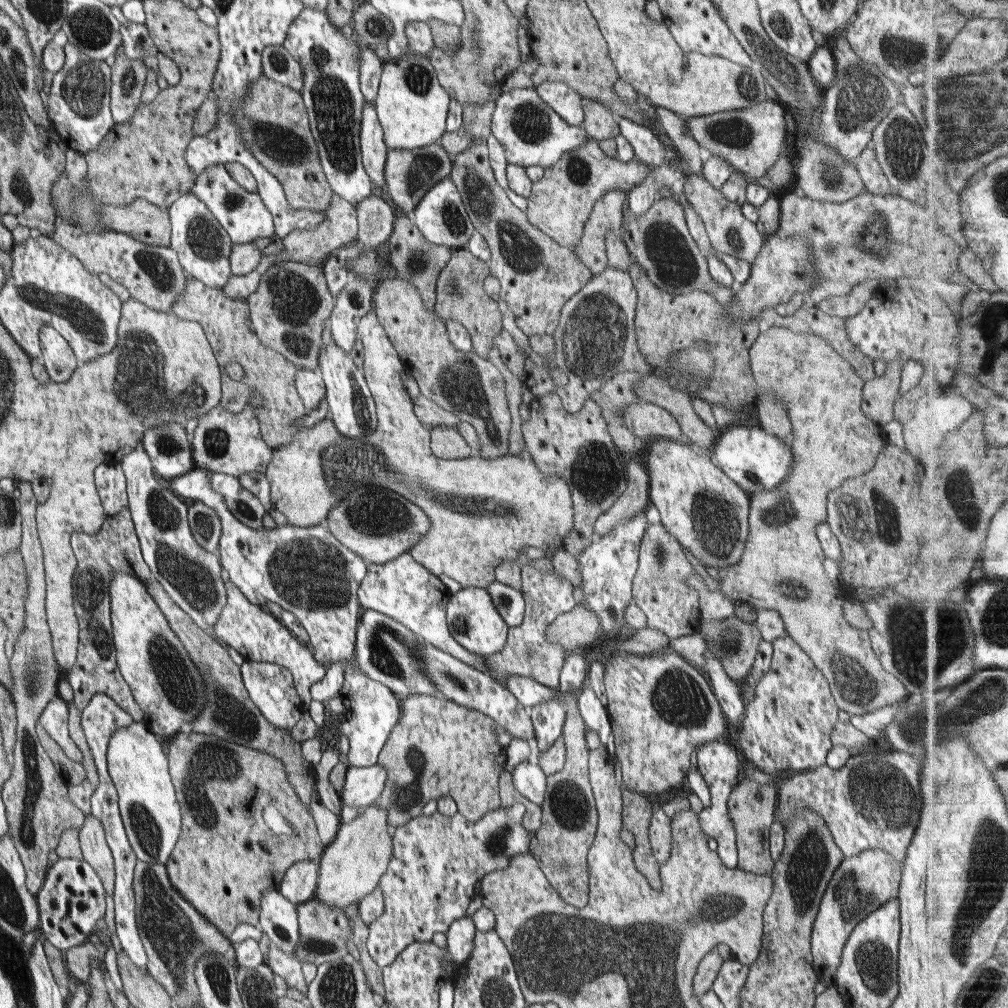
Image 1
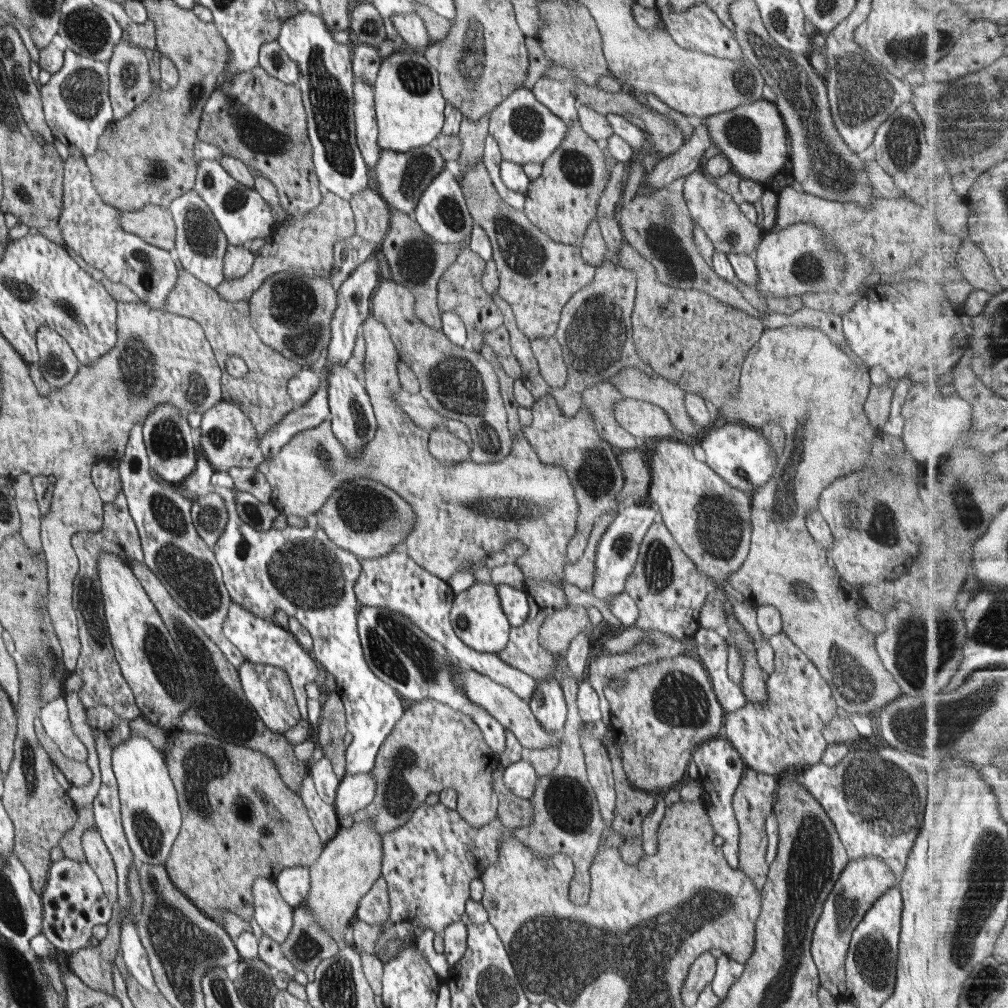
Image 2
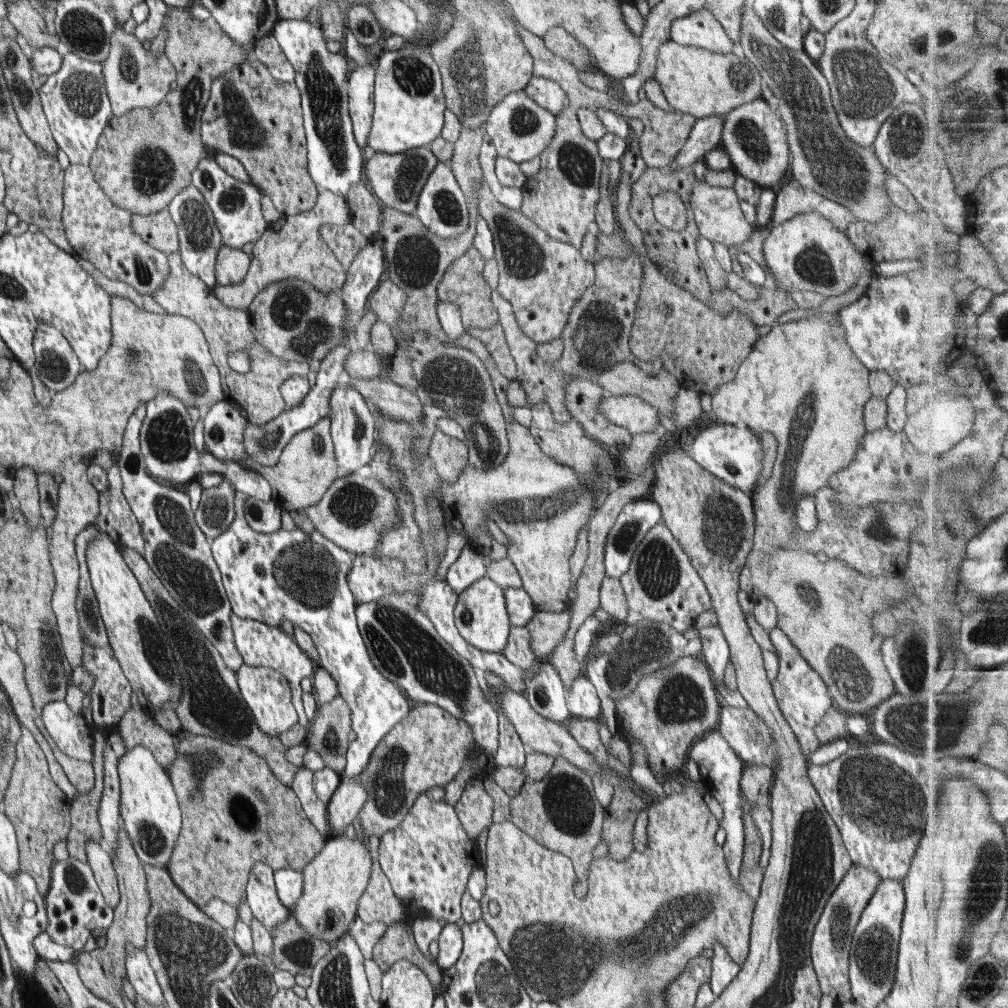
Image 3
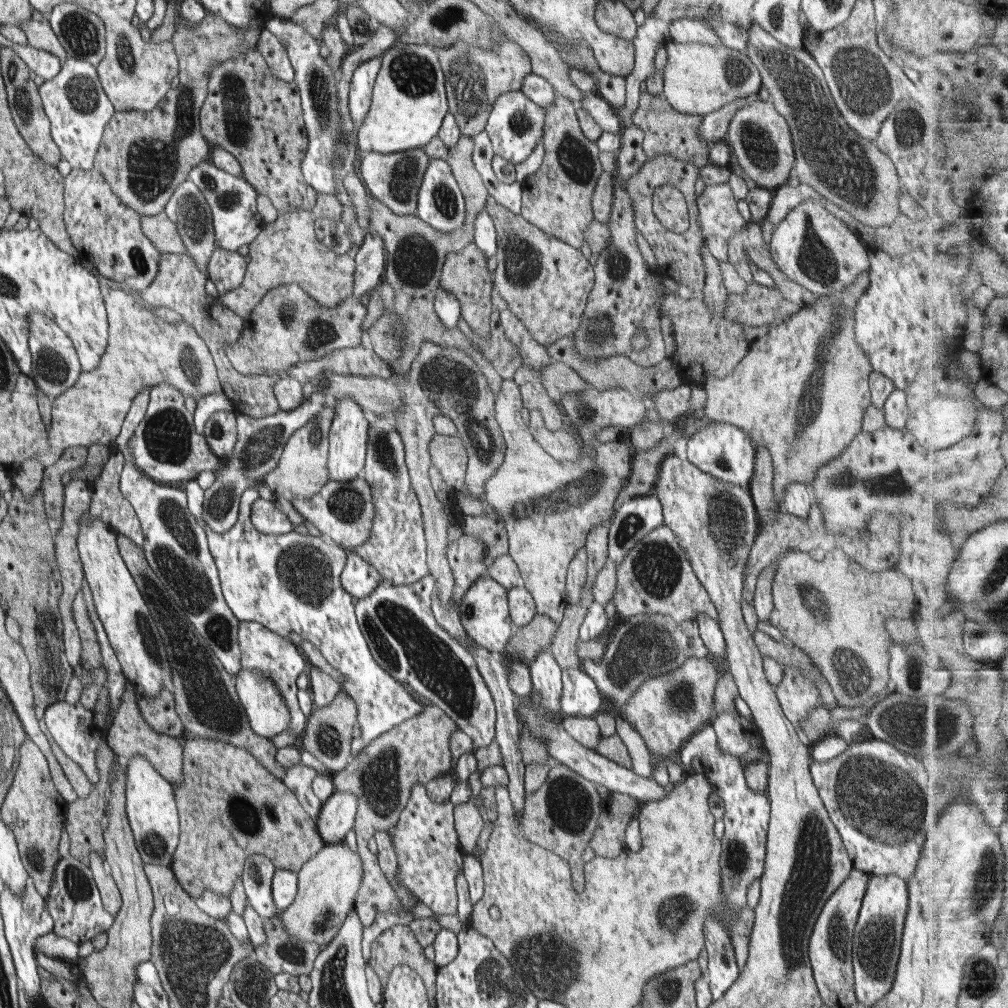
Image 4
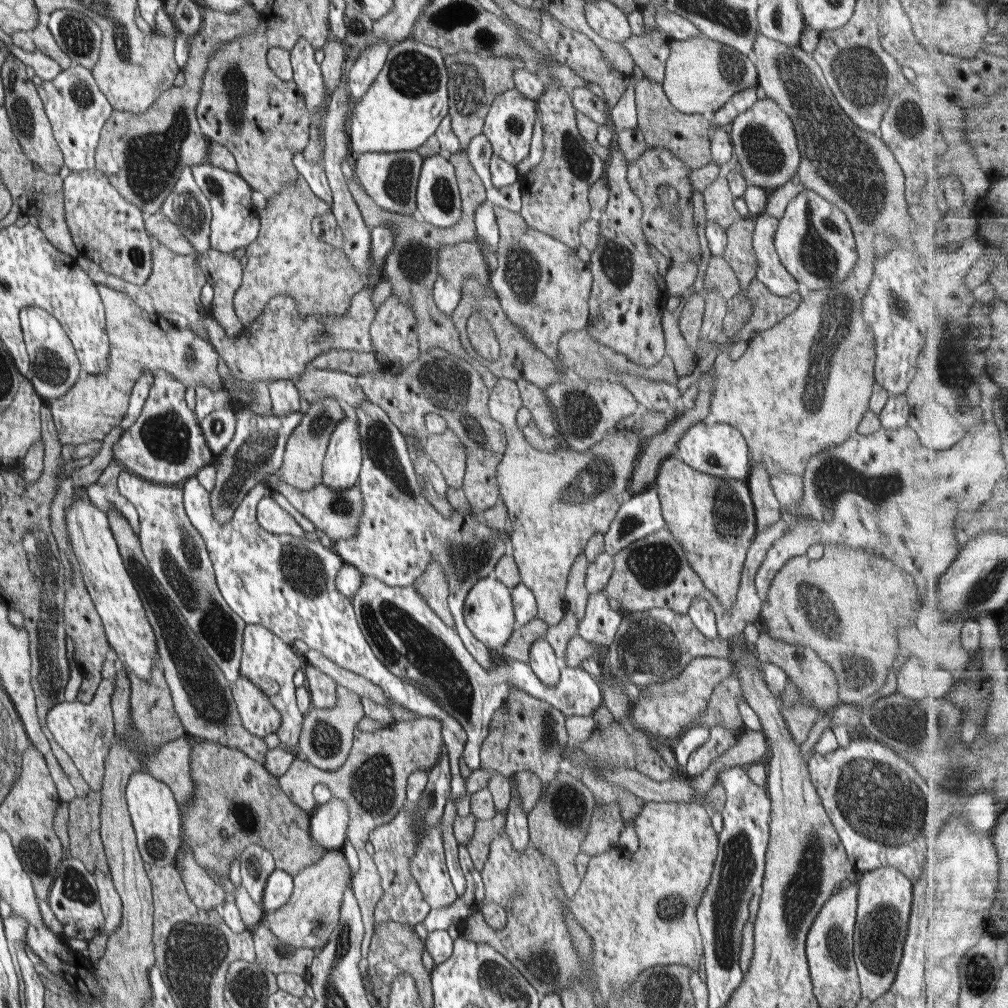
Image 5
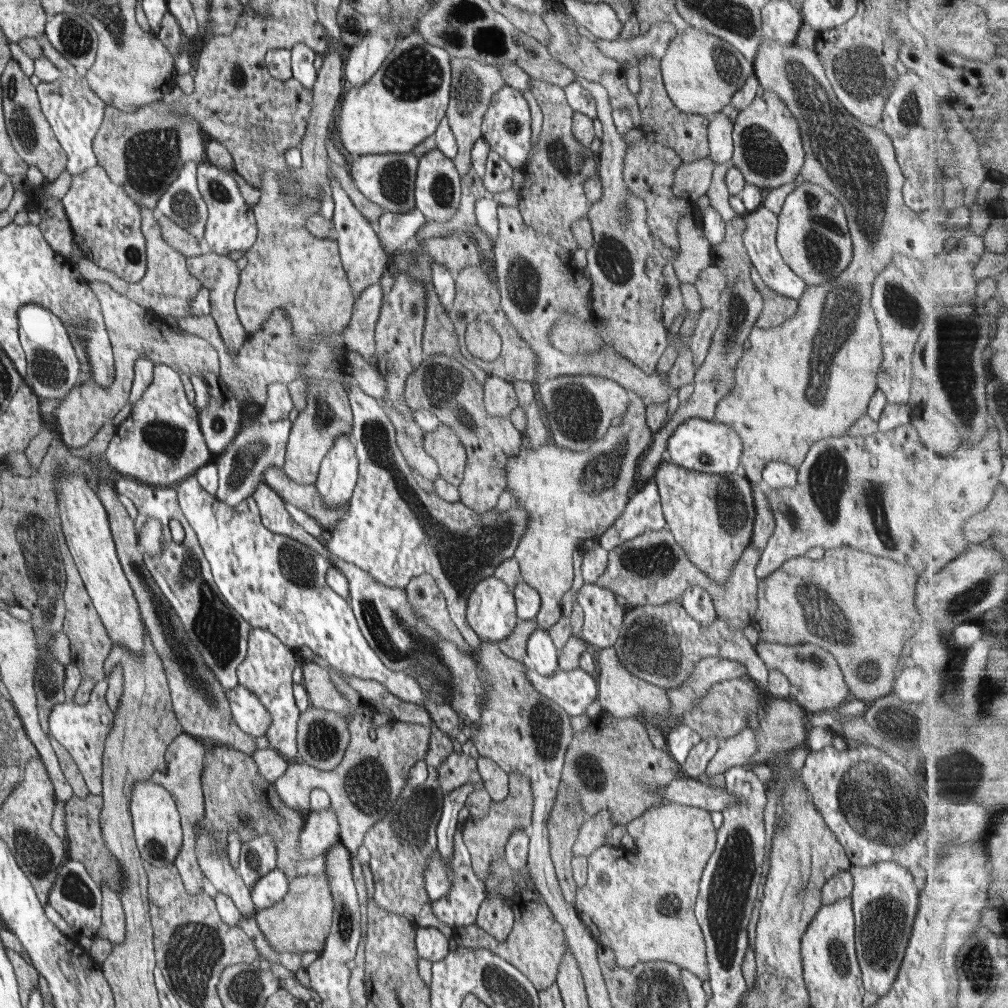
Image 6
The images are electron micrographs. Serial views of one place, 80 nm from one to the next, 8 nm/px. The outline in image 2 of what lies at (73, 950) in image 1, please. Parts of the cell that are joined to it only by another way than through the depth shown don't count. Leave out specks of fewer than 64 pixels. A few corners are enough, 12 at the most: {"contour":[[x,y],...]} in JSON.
{"contour":[[117,905],[107,935],[69,953],[67,966],[90,988],[115,995],[120,949]]}

